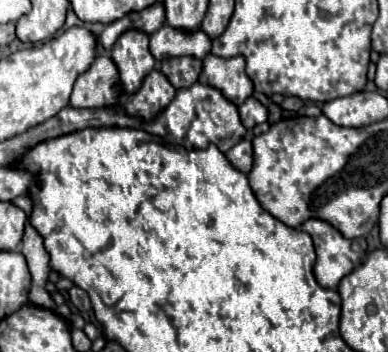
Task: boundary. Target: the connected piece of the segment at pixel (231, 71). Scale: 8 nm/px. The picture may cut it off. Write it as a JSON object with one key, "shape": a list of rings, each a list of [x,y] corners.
{"shape":[[[209,53],[203,59],[203,73],[199,77],[199,83],[219,89],[233,105],[241,105],[255,91],[253,81],[245,73],[243,57],[223,59]]]}

